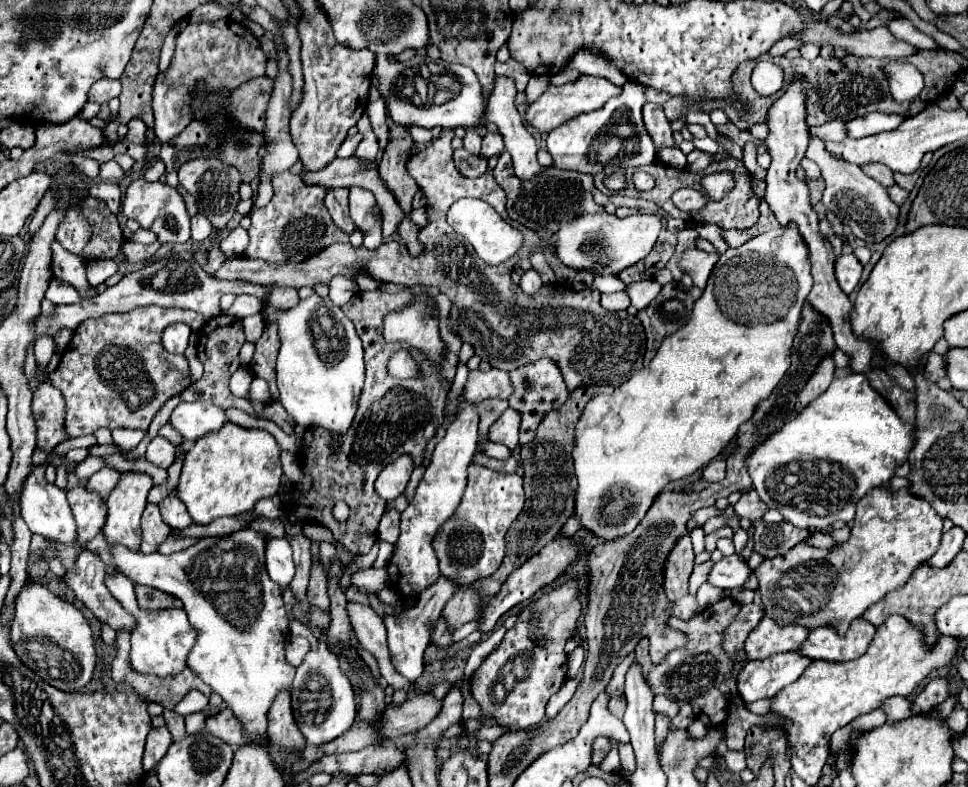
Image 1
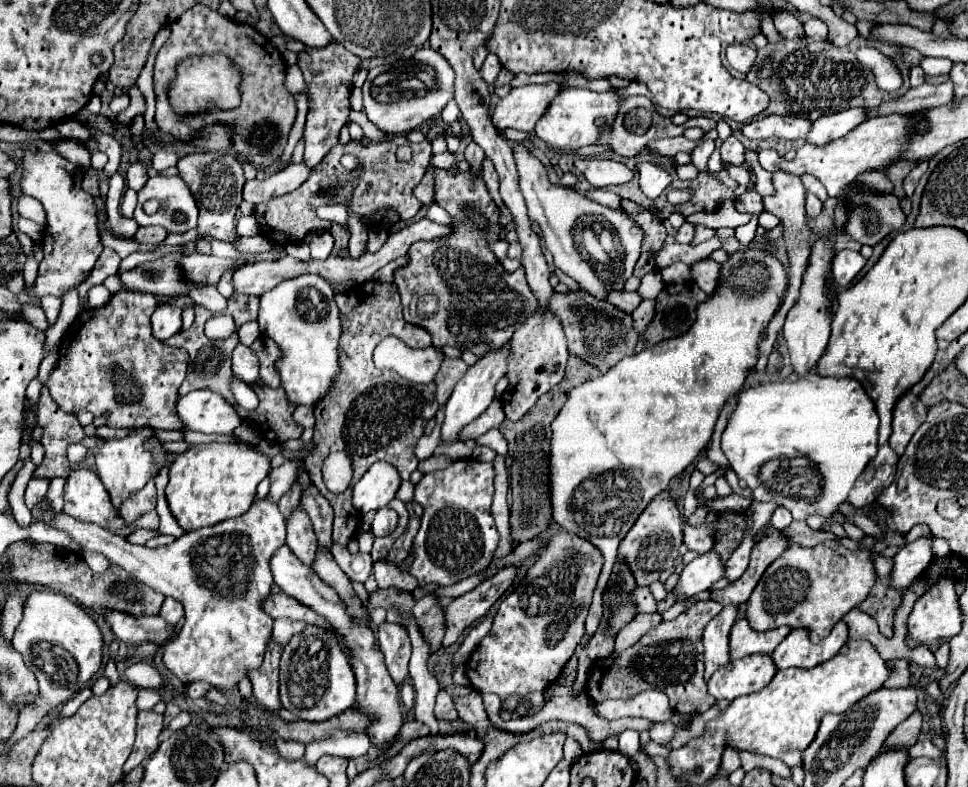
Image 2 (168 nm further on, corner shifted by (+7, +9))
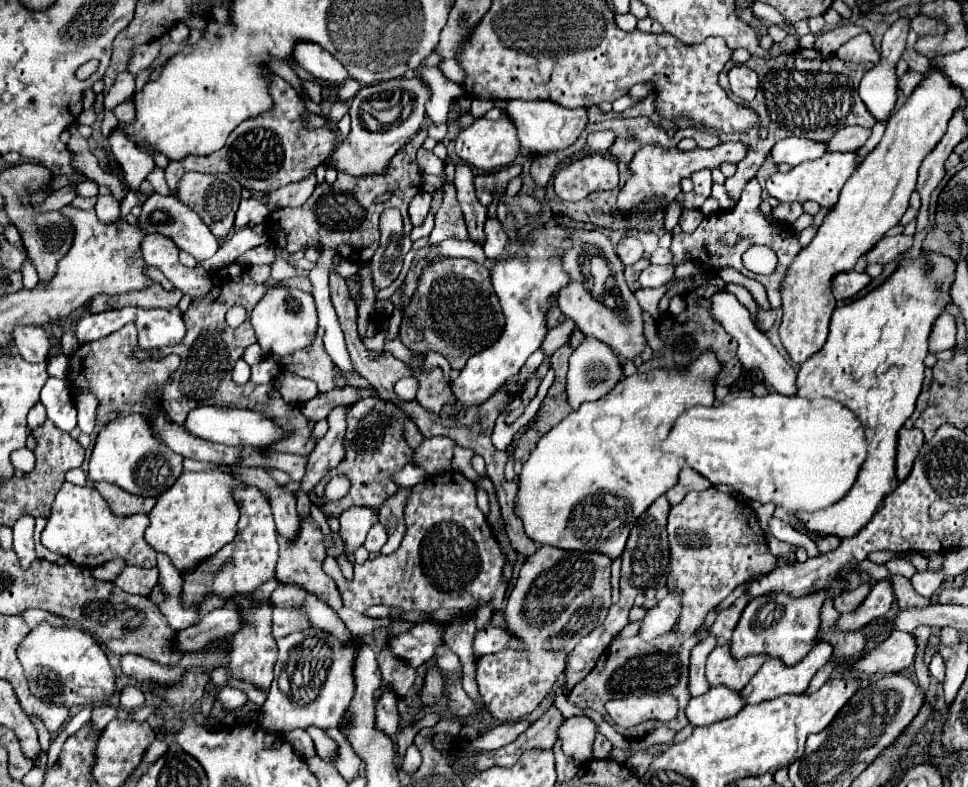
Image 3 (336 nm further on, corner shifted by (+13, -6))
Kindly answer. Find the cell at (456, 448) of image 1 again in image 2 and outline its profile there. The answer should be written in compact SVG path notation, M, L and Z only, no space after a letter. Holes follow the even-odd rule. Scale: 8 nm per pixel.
M507 342L503 348L499 350L493 350L493 352L487 352L483 358L479 358L473 366L469 366L469 370L465 372L465 376L457 382L451 398L447 400L445 404L445 422L443 422L443 428L441 428L441 436L443 436L443 444L449 444L449 442L457 442L457 432L473 422L479 414L485 412L485 408L491 404L493 396L495 396L495 384L505 376L507 372L507 358L511 354L511 342Z

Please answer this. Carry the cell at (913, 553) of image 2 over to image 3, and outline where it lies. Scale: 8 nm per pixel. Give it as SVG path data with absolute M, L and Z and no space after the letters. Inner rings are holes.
M881 579L881 581L877 581L877 585L871 589L871 593L867 595L867 599L861 603L861 607L857 611L841 615L837 627L843 631L861 629L869 621L885 617L891 611L893 601L895 601L893 583L889 579Z

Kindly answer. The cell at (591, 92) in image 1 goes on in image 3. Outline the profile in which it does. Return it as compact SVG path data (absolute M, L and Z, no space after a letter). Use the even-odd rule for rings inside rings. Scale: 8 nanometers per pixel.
M505 113L497 121L481 117L461 131L455 151L465 163L469 161L485 171L505 167L519 153L515 123L511 123L511 117Z

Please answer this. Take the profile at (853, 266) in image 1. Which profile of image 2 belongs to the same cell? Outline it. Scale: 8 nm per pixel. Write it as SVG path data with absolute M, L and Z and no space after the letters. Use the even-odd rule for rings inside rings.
M839 250L833 258L833 278L839 288L847 288L851 280L861 272L867 260L853 250Z

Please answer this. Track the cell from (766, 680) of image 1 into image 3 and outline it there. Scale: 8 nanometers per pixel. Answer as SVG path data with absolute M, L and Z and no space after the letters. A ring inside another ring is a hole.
M711 687L707 693L693 697L687 705L687 719L689 723L703 727L703 725L711 725L717 723L721 719L733 717L735 713L741 711L741 707L747 705L743 703L743 697L739 695L739 691L731 691L729 687Z

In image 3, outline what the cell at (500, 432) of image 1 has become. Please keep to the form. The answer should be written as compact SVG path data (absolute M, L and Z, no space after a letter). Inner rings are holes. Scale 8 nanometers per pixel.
M451 437L425 439L423 445L415 449L413 463L423 467L429 475L447 471L451 467L451 459L453 459L453 449L455 447L457 447L457 443Z

